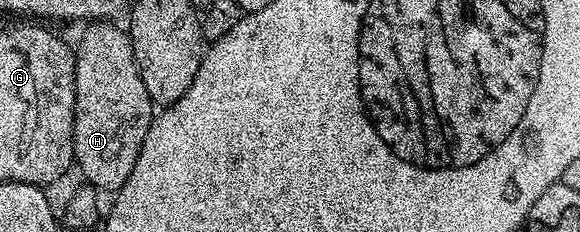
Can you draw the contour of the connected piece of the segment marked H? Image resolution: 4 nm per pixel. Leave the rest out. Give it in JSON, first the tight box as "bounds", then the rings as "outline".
{"bounds":[73,20,155,192],"outline":[[[97,20],[88,23],[83,29],[81,40],[76,43],[75,64],[75,116],[73,117],[73,156],[78,171],[81,170],[88,185],[98,191],[116,192],[126,183],[127,177],[135,168],[147,128],[155,117],[155,104],[150,100],[143,78],[139,74],[134,58],[133,42],[128,33],[115,23]]]}

